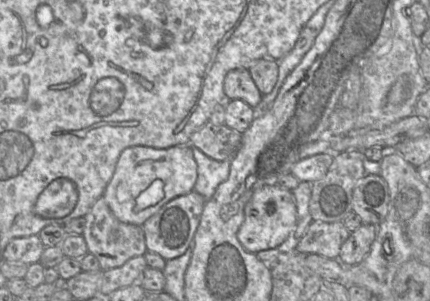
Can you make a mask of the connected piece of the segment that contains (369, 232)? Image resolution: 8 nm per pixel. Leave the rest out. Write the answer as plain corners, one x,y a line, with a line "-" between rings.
362,224
354,232
351,232
342,244
338,260
344,266
353,266
362,262
369,253
376,234
376,225

